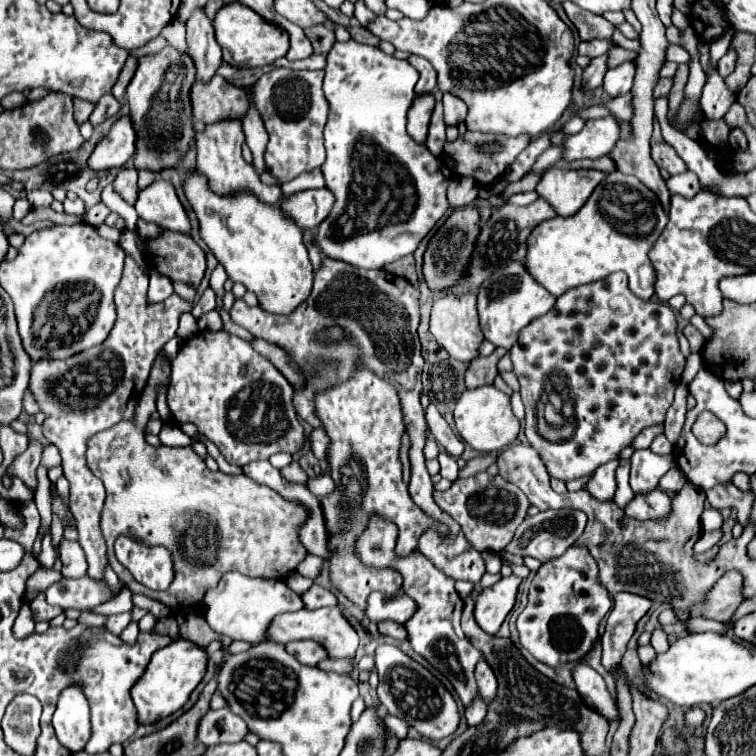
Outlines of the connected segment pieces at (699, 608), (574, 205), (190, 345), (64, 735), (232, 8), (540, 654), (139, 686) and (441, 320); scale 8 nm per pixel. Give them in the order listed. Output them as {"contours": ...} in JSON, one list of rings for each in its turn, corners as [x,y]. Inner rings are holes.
{"contours":[[[[727,572],[701,600],[691,608],[691,616],[705,616],[723,624],[729,624],[735,610],[743,602],[743,576],[741,572]]],[[[553,166],[539,180],[537,194],[545,198],[559,216],[573,216],[605,176],[607,174],[599,170],[565,170]]],[[[203,330],[181,344],[171,366],[167,404],[175,422],[195,424],[199,432],[219,448],[225,460],[239,468],[255,460],[267,460],[275,452],[295,454],[305,444],[303,426],[299,424],[293,406],[293,386],[267,358],[259,356],[249,342],[225,330]]],[[[77,686],[63,690],[53,714],[53,728],[61,746],[69,752],[85,750],[87,740],[91,738],[91,720],[89,704],[83,692]]],[[[239,2],[225,4],[223,8],[217,10],[213,28],[215,28],[215,38],[223,50],[223,60],[229,66],[237,66],[237,68],[267,66],[267,64],[273,64],[275,60],[283,58],[289,50],[289,38],[287,38],[285,30],[277,28],[275,24],[269,24],[267,20],[257,16],[251,8],[247,8],[245,4],[239,4]]],[[[569,548],[563,556],[545,562],[531,586],[529,602],[517,618],[517,630],[521,644],[543,664],[563,666],[577,662],[589,650],[599,636],[599,622],[611,608],[611,598],[605,588],[599,586],[597,562],[585,548]]],[[[175,640],[167,648],[161,648],[153,654],[151,662],[147,664],[143,676],[137,680],[135,688],[131,688],[131,698],[137,708],[139,724],[153,724],[175,710],[179,710],[189,694],[195,690],[195,686],[201,682],[207,668],[207,654],[203,648],[195,646],[189,640]]],[[[449,294],[437,298],[431,310],[431,334],[439,346],[447,350],[447,354],[461,362],[471,362],[477,356],[477,348],[483,342],[483,334],[479,330],[477,318],[477,294]]]]}

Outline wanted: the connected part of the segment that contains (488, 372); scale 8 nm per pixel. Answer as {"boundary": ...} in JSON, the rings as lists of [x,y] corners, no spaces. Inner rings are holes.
{"boundary":[[[495,348],[495,352],[487,358],[475,358],[465,372],[467,388],[479,388],[479,386],[485,386],[485,384],[493,384],[495,376],[499,374],[497,362],[505,352],[507,352],[505,348]]]}

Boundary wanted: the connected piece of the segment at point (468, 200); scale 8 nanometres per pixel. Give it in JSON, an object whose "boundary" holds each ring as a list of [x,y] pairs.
{"boundary":[[[457,176],[455,180],[451,180],[451,184],[447,188],[449,206],[451,208],[461,208],[461,206],[473,204],[473,200],[477,198],[477,190],[479,190],[479,184],[475,184],[475,180]]]}

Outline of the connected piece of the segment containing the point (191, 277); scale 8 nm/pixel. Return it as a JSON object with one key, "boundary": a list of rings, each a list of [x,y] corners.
{"boundary":[[[163,232],[157,240],[147,242],[145,260],[171,280],[199,286],[207,268],[205,250],[181,232]]]}

